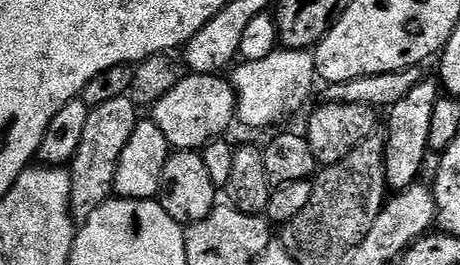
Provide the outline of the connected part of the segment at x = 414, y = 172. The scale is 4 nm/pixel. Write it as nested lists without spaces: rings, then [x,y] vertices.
[[[424,77],[423,81],[413,84],[413,88],[397,104],[389,108],[385,129],[385,176],[387,189],[398,192],[420,181],[423,165],[429,157],[429,127],[433,108],[441,96],[441,86],[434,77]]]

